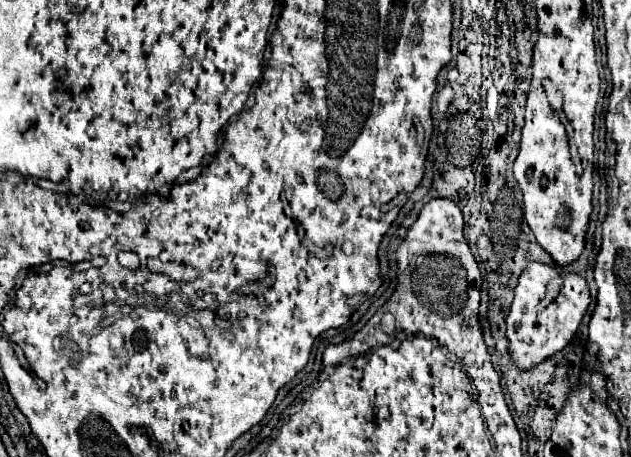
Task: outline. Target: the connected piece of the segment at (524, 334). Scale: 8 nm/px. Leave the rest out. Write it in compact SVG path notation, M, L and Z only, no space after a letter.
M529 261L529 267L521 273L515 287L515 299L507 317L507 337L513 361L521 369L529 369L561 351L575 335L589 303L589 287L581 275L561 273L557 267Z

